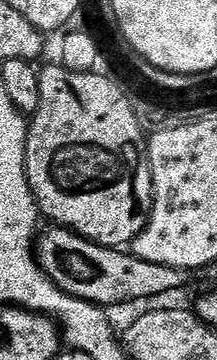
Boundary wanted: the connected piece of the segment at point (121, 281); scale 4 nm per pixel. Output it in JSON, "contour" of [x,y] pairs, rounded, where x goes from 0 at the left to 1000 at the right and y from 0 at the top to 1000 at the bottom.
{"contour":[[[267,625],[203,639],[175,656],[152,694],[184,747],[263,789],[286,808],[415,842],[604,842],[618,831],[728,833],[742,814],[779,803],[834,803],[880,786],[885,756],[779,736],[705,736],[705,725],[650,725],[627,708],[567,692],[470,686],[382,664],[346,644]]]}

